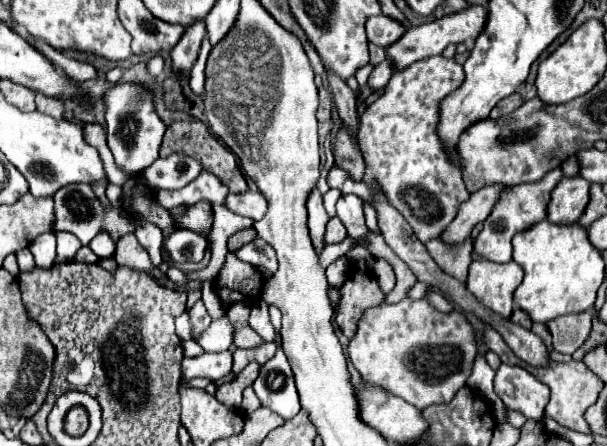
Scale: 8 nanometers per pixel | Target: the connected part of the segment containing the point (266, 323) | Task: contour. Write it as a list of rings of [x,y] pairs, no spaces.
[[[264,300],[251,308],[248,324],[265,342],[272,342],[276,338],[276,332],[272,330],[274,326],[270,322],[268,304]]]

